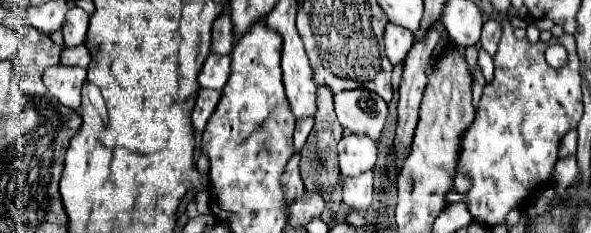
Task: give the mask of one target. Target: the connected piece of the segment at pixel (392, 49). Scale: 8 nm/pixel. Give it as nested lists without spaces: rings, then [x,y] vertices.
[[[388,23],[384,31],[384,47],[386,55],[392,61],[392,65],[400,65],[406,59],[406,53],[410,51],[414,43],[414,35],[406,27],[396,27],[396,23]]]

